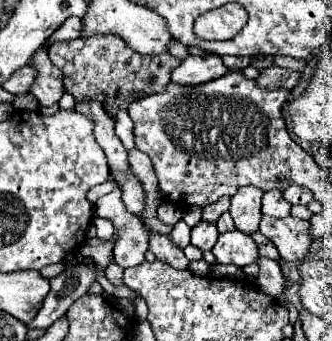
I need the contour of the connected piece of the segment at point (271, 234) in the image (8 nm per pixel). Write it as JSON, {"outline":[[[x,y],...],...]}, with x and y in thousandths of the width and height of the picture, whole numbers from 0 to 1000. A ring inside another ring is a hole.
{"outline":[[[789,633],[783,680],[825,710],[843,751],[861,768],[910,768],[928,751],[934,716],[946,698],[934,698],[934,651],[898,645],[886,633],[861,639],[813,639]]]}

